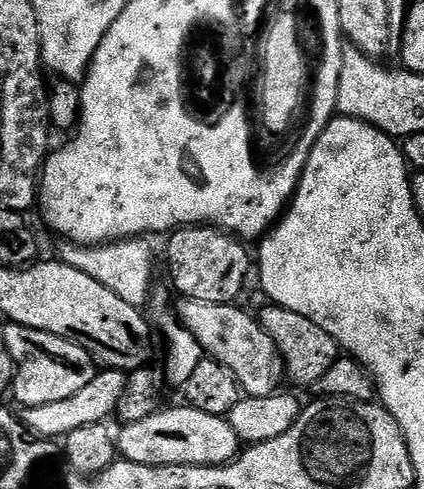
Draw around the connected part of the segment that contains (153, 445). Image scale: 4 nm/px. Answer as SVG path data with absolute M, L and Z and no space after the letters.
M185 404L171 410L159 409L144 420L127 422L116 434L119 455L136 464L196 464L197 466L225 466L240 453L236 432L223 416L212 416Z

